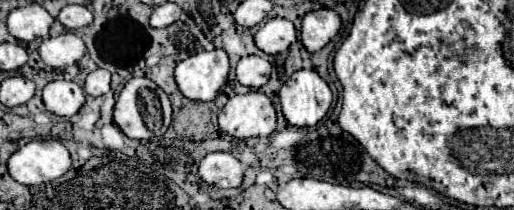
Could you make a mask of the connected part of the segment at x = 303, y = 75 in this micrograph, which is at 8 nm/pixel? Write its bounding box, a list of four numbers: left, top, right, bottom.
[279,70,333,126]

